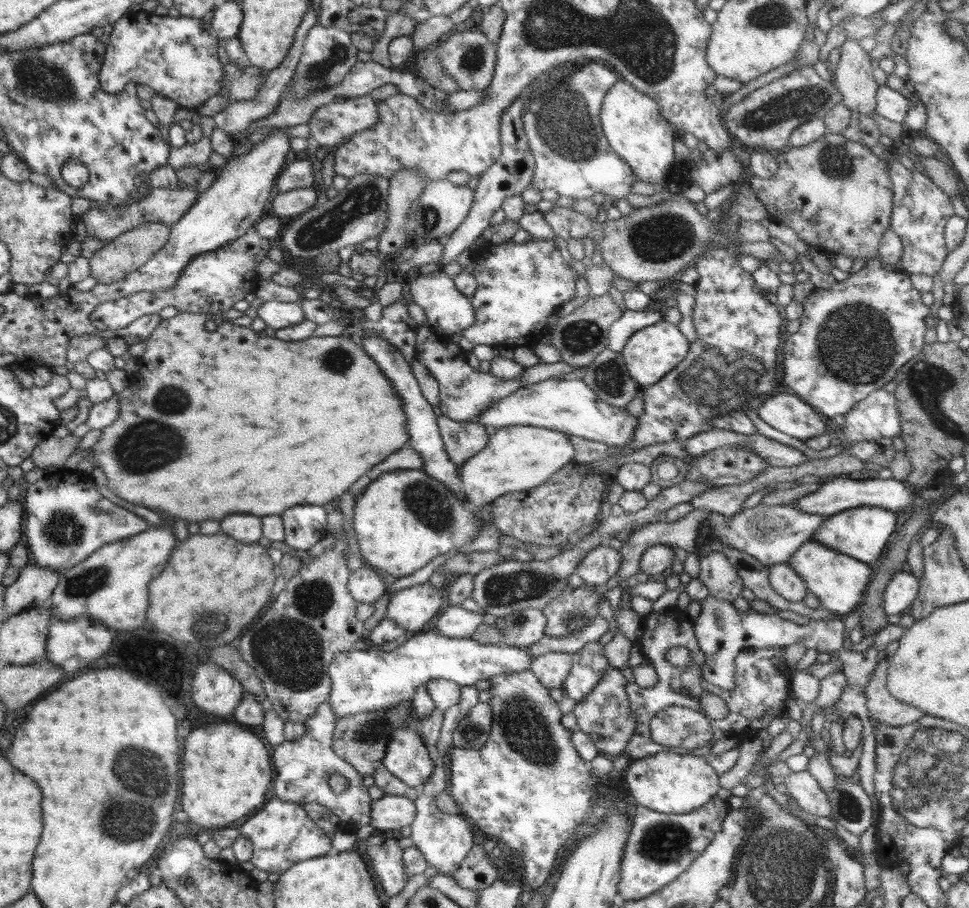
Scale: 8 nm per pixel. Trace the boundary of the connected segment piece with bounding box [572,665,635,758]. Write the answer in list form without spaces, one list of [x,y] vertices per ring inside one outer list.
[[[610,665],[605,671],[600,684],[582,701],[575,704],[572,713],[576,716],[578,728],[592,739],[599,753],[616,758],[624,752],[631,734],[634,734],[635,718],[626,696],[625,689],[629,683],[619,668]]]

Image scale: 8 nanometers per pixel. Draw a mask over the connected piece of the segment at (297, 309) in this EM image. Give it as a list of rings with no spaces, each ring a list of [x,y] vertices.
[[[269,300],[261,304],[257,308],[257,316],[275,330],[294,326],[306,319],[303,308],[298,302],[278,302],[277,300]]]

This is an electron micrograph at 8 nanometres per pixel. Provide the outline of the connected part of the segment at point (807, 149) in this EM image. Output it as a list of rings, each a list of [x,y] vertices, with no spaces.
[[[827,133],[822,135],[822,138],[812,142],[811,144],[793,147],[788,152],[777,152],[776,161],[778,169],[772,178],[760,179],[758,176],[752,176],[748,183],[750,187],[756,194],[756,197],[764,204],[766,211],[770,216],[771,221],[777,221],[778,223],[785,224],[795,230],[796,234],[802,239],[806,244],[817,246],[821,250],[832,252],[834,254],[845,254],[850,258],[862,258],[865,260],[865,264],[872,260],[879,260],[879,242],[881,241],[882,235],[891,228],[891,213],[892,213],[892,187],[893,184],[888,178],[888,163],[886,157],[876,157],[874,153],[871,152],[867,146],[864,146],[858,142],[852,142],[852,140],[847,140],[843,135]]]

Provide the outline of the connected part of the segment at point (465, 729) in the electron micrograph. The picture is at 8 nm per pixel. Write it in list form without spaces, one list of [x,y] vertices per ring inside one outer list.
[[[478,702],[473,706],[453,732],[454,748],[480,750],[484,747],[492,728],[492,711],[490,703]]]

